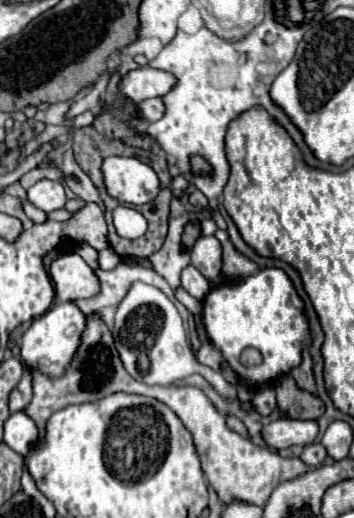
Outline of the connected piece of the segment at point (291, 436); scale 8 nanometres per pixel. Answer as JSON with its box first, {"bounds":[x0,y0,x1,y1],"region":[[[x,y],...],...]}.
{"bounds":[262,419,318,449],"region":[[[276,419],[262,427],[262,439],[270,449],[284,449],[292,445],[310,445],[318,435],[316,421],[294,421],[294,419]]]}

